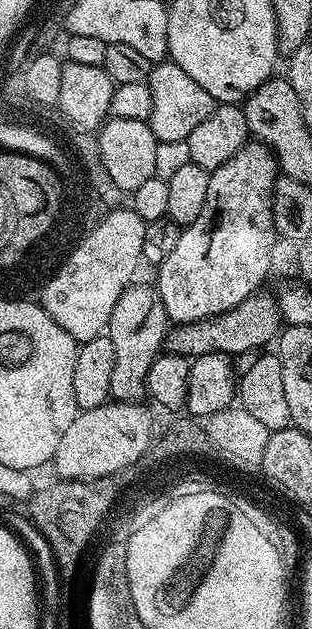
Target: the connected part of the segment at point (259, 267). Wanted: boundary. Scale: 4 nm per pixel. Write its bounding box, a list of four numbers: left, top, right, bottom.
[157,141,277,324]

